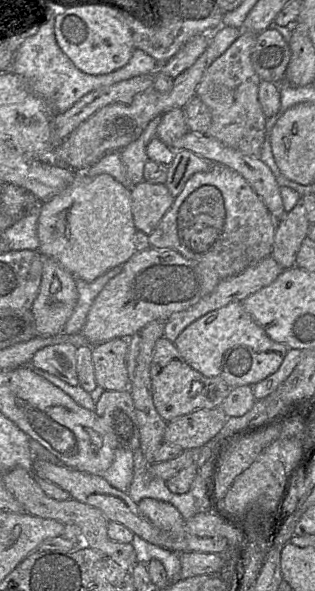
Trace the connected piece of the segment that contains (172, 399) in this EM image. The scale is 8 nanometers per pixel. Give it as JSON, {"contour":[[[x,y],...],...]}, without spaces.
{"contour":[[[161,337],[157,340],[150,366],[152,397],[156,410],[168,423],[182,415],[189,414],[197,409],[212,409],[220,407],[232,388],[220,377],[206,377],[193,369],[180,355],[174,343]]]}

